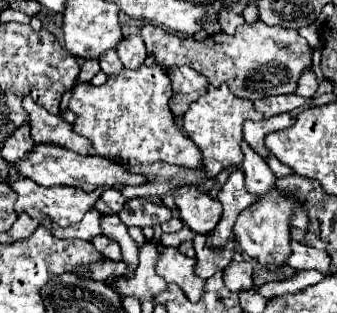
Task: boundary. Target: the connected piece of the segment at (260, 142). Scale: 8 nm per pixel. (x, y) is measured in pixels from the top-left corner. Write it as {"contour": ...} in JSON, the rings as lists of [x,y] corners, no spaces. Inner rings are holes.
{"contour":[[[292,110],[292,112],[286,112],[286,114],[278,114],[278,116],[272,116],[272,118],[264,118],[260,122],[246,120],[246,124],[244,124],[244,140],[248,142],[248,146],[254,152],[258,152],[264,160],[268,160],[270,150],[264,144],[266,134],[270,134],[274,130],[280,130],[284,126],[292,126],[296,122],[296,116],[298,116],[298,110]]]}

